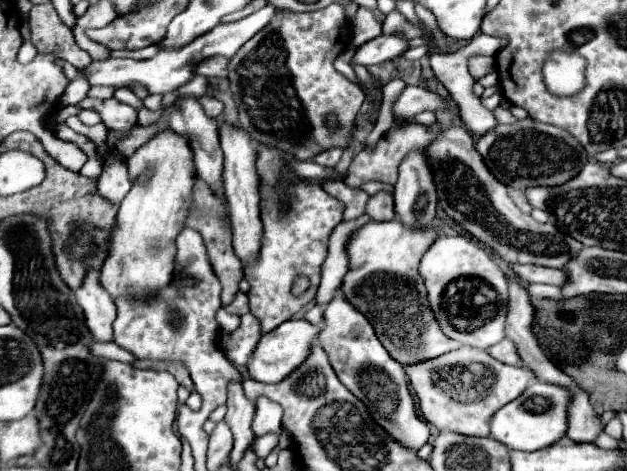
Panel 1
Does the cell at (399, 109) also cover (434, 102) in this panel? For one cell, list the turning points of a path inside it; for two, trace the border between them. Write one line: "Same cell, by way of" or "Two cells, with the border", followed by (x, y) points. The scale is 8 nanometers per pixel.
Same cell, by way of (417, 104)

